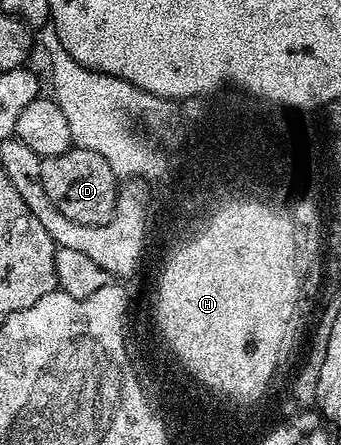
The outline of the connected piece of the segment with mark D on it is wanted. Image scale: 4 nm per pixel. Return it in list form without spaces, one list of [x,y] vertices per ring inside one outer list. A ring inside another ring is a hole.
[[[72,146],[71,150],[57,157],[41,158],[41,185],[45,185],[49,201],[53,201],[55,208],[65,213],[69,221],[100,227],[115,215],[121,183],[112,166],[100,153]]]

